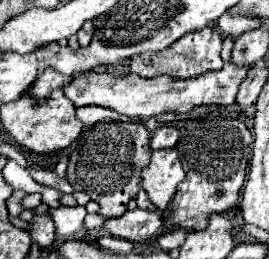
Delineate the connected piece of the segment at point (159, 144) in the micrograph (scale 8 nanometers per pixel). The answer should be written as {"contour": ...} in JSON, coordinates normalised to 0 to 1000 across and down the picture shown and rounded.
{"contour":[[[617,479],[617,486],[595,486],[572,525],[565,525],[565,579],[595,579],[595,571],[647,571],[662,548],[662,494]]]}

